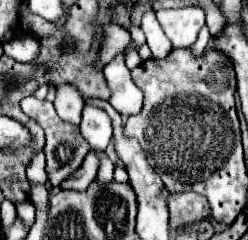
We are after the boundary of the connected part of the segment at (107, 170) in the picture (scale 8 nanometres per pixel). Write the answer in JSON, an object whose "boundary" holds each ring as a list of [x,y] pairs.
{"boundary":[[[96,151],[98,155],[100,155],[100,171],[98,171],[98,175],[96,175],[96,183],[98,185],[108,185],[108,181],[112,181],[112,175],[114,175],[114,165],[112,165],[112,161],[106,157],[106,153],[104,151]]]}

